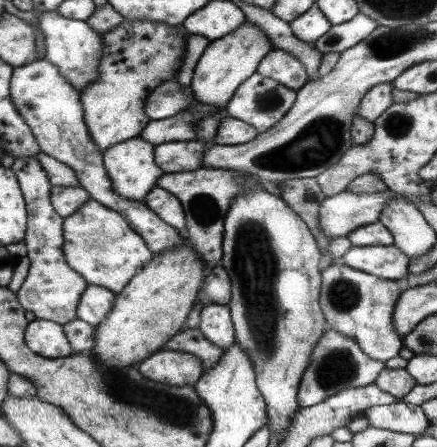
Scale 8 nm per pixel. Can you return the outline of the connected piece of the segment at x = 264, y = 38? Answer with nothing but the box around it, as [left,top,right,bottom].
[190,22,272,109]

